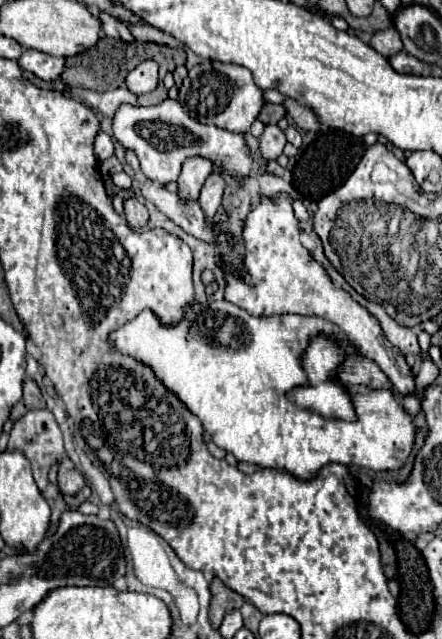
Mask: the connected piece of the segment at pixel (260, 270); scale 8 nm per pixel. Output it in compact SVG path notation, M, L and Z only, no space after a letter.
M277 195L275 199L263 199L263 201L257 205L257 209L249 211L249 215L247 215L247 225L245 225L245 231L243 231L243 241L245 241L245 245L247 245L245 263L247 263L249 275L247 275L247 279L239 281L239 279L235 279L233 273L227 273L227 275L225 275L225 277L227 277L225 299L227 299L229 303L235 303L237 307L245 309L245 311L247 311L249 315L253 315L253 317L257 317L257 305L265 305L265 307L263 307L263 315L265 315L265 317L271 317L271 315L289 315L289 313L293 313L293 315L323 317L323 319L335 323L337 327L341 327L341 331L349 337L349 341L357 347L357 351L359 351L361 355L367 355L371 361L375 361L375 363L381 367L381 371L383 371L383 373L389 377L389 381L393 383L395 395L407 395L407 393L411 393L411 391L415 389L415 377L413 377L411 369L407 367L405 357L399 353L399 349L393 347L393 345L385 339L385 335L383 335L383 331L381 331L377 319L375 319L373 315L369 315L369 311L367 311L365 307L361 307L359 303L355 303L355 301L351 299L349 293L345 293L345 291L341 291L341 289L333 289L333 283L331 283L329 275L325 273L325 269L323 269L317 261L313 261L313 259L309 257L309 251L299 243L299 227L297 227L297 219L295 219L295 215L293 215L291 203L293 203L293 201L291 201L287 195Z

